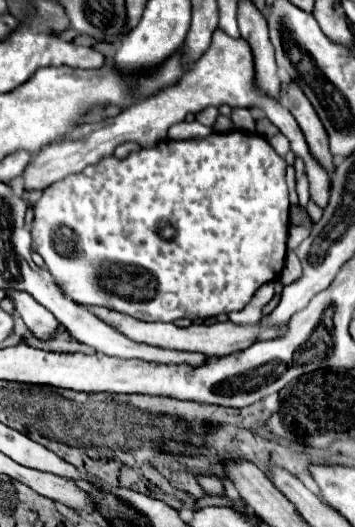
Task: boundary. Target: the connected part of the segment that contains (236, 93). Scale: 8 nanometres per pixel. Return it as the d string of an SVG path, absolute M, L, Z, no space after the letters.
M220 28L214 30L210 50L206 50L206 54L202 54L202 58L198 62L194 62L194 66L190 66L190 70L178 80L176 86L170 86L138 104L128 106L114 118L106 118L98 124L82 124L82 126L74 128L66 138L52 142L50 146L46 146L42 152L36 154L34 164L30 162L30 166L22 174L22 186L28 190L44 190L50 186L50 182L62 180L68 174L80 172L82 168L86 168L90 164L98 164L102 158L112 156L114 148L124 142L136 142L142 148L156 146L158 142L166 140L168 128L182 122L186 118L186 114L190 114L190 112L196 114L208 106L220 108L222 104L226 104L230 108L260 108L266 114L266 118L272 124L276 124L280 128L280 132L290 140L292 152L304 160L306 174L310 180L310 198L320 208L328 206L330 176L312 158L298 122L286 108L280 106L280 102L276 98L270 98L262 90L256 90L256 70L254 70L254 56L252 56L250 44L244 38L228 36Z

